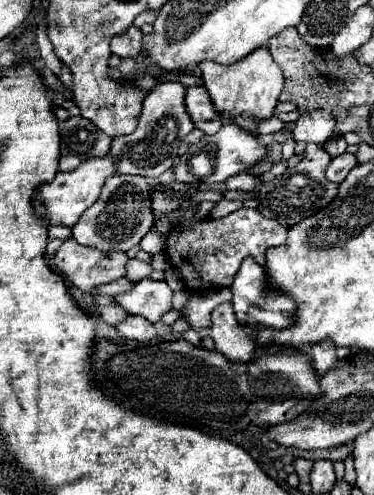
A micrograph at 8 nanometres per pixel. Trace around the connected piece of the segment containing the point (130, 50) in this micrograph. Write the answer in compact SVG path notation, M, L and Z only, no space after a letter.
M131 25L123 35L119 35L119 37L115 35L111 39L111 51L115 55L119 55L121 59L125 59L125 57L139 57L139 53L141 53L141 37L143 37L141 29Z

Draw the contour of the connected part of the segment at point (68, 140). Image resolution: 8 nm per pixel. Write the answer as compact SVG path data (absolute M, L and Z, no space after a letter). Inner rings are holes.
M69 117L67 121L59 123L59 133L61 133L61 161L59 161L59 171L71 171L79 167L79 163L101 157L109 153L111 137L103 135L95 123L89 119Z

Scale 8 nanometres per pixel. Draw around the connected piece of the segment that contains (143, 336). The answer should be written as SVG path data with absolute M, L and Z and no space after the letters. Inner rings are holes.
M127 315L123 321L113 325L113 329L123 335L125 339L137 339L137 341L151 341L157 337L155 329L147 319L139 319L139 315Z

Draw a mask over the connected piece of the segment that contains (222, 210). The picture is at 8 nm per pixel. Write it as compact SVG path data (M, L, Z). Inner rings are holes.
M221 199L221 201L211 209L209 217L223 217L223 215L233 213L233 211L235 211L235 209L239 209L239 207L241 207L241 203L239 203L239 201L225 201L225 199Z

